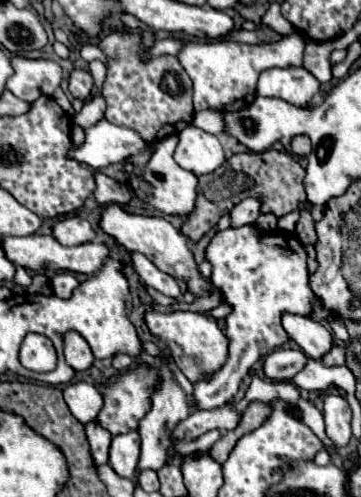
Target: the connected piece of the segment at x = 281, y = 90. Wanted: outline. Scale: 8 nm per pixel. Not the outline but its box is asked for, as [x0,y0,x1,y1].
[258,65,318,107]

